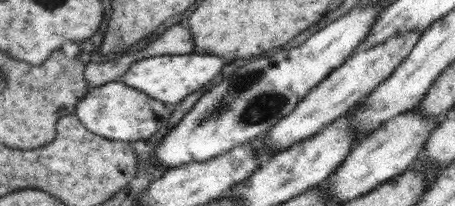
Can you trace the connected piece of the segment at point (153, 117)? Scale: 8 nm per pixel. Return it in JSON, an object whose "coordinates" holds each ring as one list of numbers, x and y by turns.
{"coordinates":[[118,81,92,88,76,106,75,116,83,122,87,130,96,135,123,142,151,138,156,132,163,130,163,126,168,124,167,120,171,116,169,105]]}

